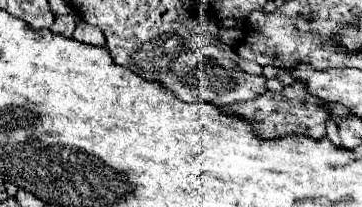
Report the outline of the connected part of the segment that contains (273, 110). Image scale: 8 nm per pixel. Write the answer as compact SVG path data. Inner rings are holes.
M295 81L291 87L285 87L279 93L265 91L261 97L255 97L245 103L235 103L233 107L225 107L225 113L237 113L245 119L249 119L255 127L255 131L261 137L283 137L287 133L297 133L297 135L311 135L315 139L321 139L325 135L325 119L327 111L321 105L321 101L305 91L301 87L301 81Z

